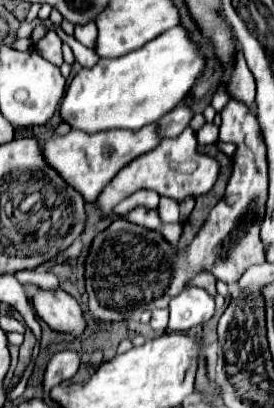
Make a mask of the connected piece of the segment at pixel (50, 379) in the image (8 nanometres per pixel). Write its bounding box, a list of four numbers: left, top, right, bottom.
[43,350,79,392]

